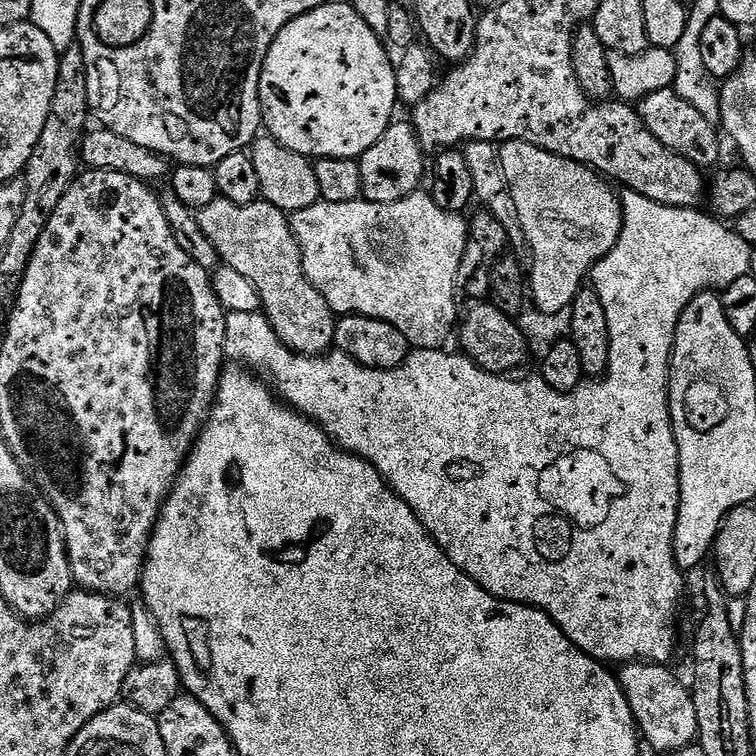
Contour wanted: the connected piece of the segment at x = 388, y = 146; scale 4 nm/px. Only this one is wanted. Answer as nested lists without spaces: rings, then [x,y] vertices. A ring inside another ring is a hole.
[[[393,122],[382,134],[382,138],[378,142],[374,142],[374,146],[370,146],[370,150],[366,150],[364,155],[359,157],[360,169],[362,170],[362,190],[364,191],[363,199],[374,202],[375,204],[385,204],[386,202],[398,202],[402,198],[412,195],[421,187],[420,179],[425,179],[426,164],[424,168],[425,149],[420,147],[420,139],[416,136],[416,129],[411,123]]]

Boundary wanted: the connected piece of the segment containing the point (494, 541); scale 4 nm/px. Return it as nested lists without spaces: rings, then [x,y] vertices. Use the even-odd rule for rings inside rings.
[[[629,191],[620,196],[620,206],[624,209],[624,225],[620,237],[610,254],[602,257],[590,273],[591,287],[596,289],[598,298],[602,298],[602,306],[606,306],[608,373],[601,380],[589,379],[580,383],[573,392],[554,390],[539,374],[528,376],[525,380],[512,380],[516,378],[508,374],[487,372],[468,356],[459,351],[444,352],[448,350],[443,347],[409,351],[408,357],[398,368],[367,368],[347,352],[339,350],[329,350],[318,356],[301,356],[281,342],[268,317],[260,312],[227,313],[224,343],[224,354],[229,361],[245,369],[255,370],[271,385],[279,399],[295,408],[300,415],[315,420],[320,429],[332,439],[333,444],[374,465],[389,488],[401,496],[421,520],[424,528],[436,540],[436,545],[471,580],[478,582],[482,590],[497,596],[499,600],[513,600],[515,604],[541,608],[566,633],[574,646],[578,646],[595,660],[607,662],[612,666],[640,662],[640,628],[668,628],[668,620],[664,620],[660,612],[672,612],[672,608],[680,612],[682,608],[685,573],[676,564],[674,554],[674,536],[680,509],[680,458],[668,405],[668,375],[680,315],[699,292],[709,291],[715,280],[727,282],[749,275],[753,271],[754,252],[753,245],[736,233],[735,227],[728,225],[727,228],[723,219],[707,211],[700,212],[699,207],[666,206],[642,194]]]

